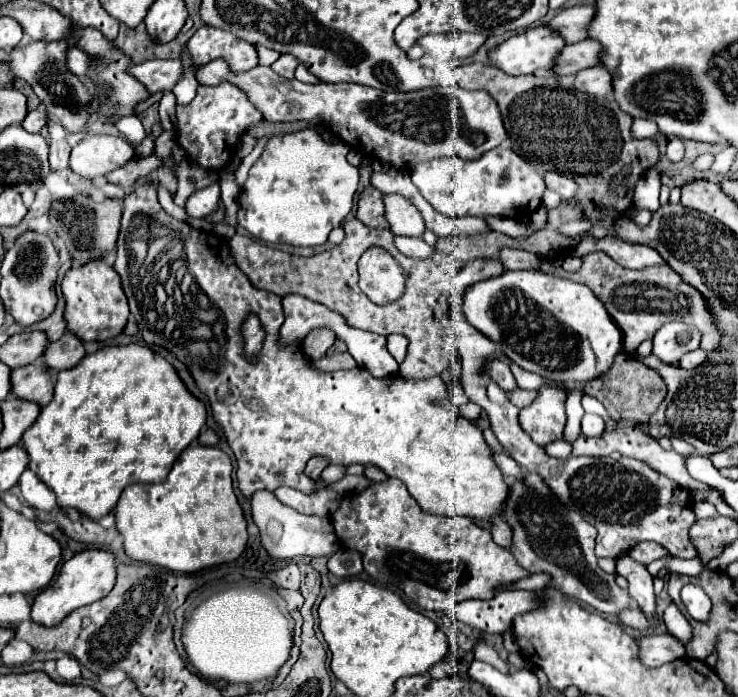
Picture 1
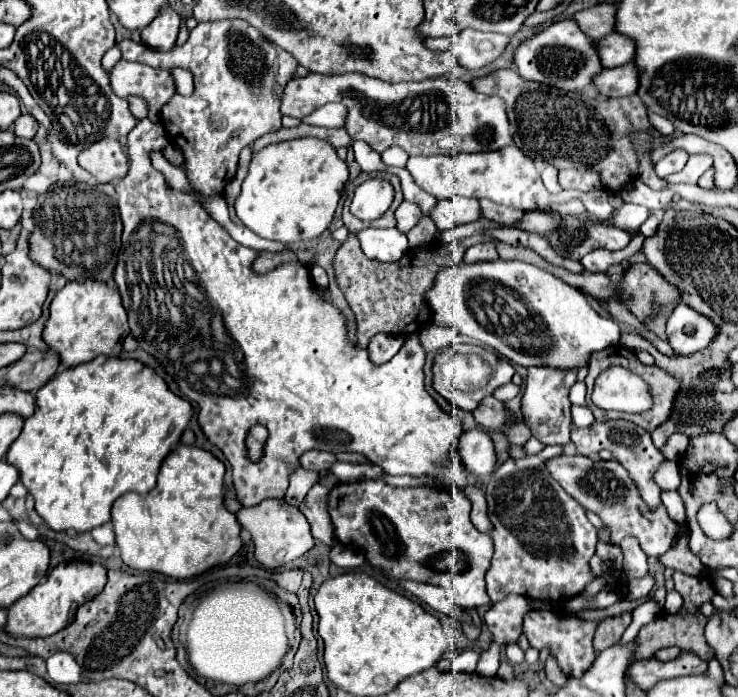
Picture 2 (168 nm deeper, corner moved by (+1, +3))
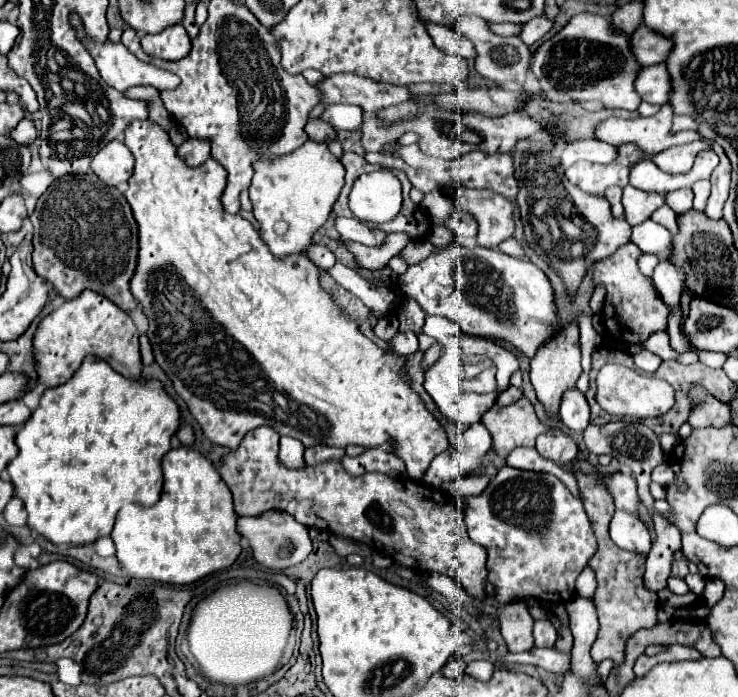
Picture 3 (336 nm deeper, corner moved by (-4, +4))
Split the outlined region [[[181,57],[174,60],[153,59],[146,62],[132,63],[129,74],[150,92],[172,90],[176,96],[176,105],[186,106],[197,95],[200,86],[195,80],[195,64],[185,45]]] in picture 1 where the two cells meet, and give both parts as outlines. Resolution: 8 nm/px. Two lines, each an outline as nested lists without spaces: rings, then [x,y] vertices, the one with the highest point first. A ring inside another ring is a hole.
[[[185,45],[181,52],[180,60],[183,62],[183,76],[173,88],[174,96],[176,96],[176,105],[186,106],[197,95],[197,88],[200,86],[195,80],[195,64],[191,60],[188,53],[188,46]]]
[[[180,58],[174,60],[153,59],[146,62],[132,63],[129,74],[150,92],[172,90],[183,76],[183,62]]]

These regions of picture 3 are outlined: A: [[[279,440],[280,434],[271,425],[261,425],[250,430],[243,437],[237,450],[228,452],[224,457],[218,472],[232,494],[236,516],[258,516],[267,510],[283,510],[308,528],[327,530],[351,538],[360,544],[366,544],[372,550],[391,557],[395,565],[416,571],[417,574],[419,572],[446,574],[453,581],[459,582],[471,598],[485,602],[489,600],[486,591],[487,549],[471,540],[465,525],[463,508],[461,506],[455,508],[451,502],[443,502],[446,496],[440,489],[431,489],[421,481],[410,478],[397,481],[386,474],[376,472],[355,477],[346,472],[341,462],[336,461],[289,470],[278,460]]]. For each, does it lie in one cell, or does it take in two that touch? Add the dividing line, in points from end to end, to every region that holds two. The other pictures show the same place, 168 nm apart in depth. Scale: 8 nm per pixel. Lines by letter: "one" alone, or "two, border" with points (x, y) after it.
A: one

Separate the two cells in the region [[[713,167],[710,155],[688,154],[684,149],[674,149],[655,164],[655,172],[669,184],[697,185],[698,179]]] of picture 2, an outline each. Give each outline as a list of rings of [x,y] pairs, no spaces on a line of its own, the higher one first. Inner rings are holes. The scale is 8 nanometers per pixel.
[[[674,149],[668,155],[664,155],[655,164],[655,172],[658,177],[665,178],[681,171],[688,162],[689,154],[684,149]]]
[[[699,153],[689,154],[686,166],[678,173],[663,178],[669,184],[697,185],[698,179],[713,167],[713,158],[710,155]]]

